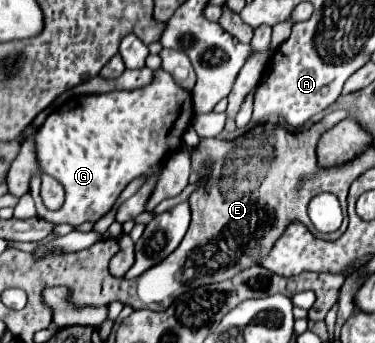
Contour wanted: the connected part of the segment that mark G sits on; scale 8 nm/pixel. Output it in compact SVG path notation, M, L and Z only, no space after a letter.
M157 68L153 70L153 80L147 86L135 88L135 90L115 90L107 94L83 94L83 96L73 96L65 108L57 106L47 120L39 126L35 132L37 140L37 162L39 170L43 174L49 174L63 182L65 188L65 204L61 210L51 212L43 206L39 188L41 188L41 178L35 174L29 182L29 192L35 200L37 206L37 216L45 218L47 222L53 224L71 224L79 226L83 222L97 222L103 218L117 202L119 194L125 190L125 186L143 176L151 178L153 174L159 172L161 164L181 148L181 138L187 126L193 120L193 104L191 104L191 92L183 90L181 86L175 84L171 74L165 70Z

